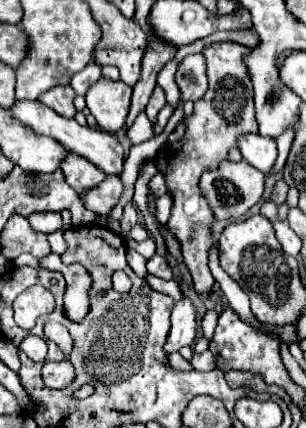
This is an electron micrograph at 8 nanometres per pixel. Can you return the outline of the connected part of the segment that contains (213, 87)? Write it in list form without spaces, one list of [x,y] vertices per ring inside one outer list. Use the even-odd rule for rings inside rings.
[[[216,42],[208,46],[202,54],[208,62],[208,92],[202,100],[194,104],[194,114],[186,118],[186,134],[180,140],[182,150],[176,150],[174,156],[165,156],[160,152],[156,157],[158,170],[164,174],[170,192],[174,194],[172,216],[168,220],[170,232],[178,238],[184,254],[184,262],[190,268],[194,290],[200,296],[208,296],[214,290],[214,278],[208,270],[208,250],[214,244],[212,222],[214,214],[200,194],[198,178],[204,170],[216,168],[222,160],[228,158],[228,150],[236,146],[236,138],[240,134],[258,132],[258,124],[254,118],[254,102],[252,102],[252,78],[248,74],[248,66],[244,56],[252,50],[248,46],[236,42]]]

